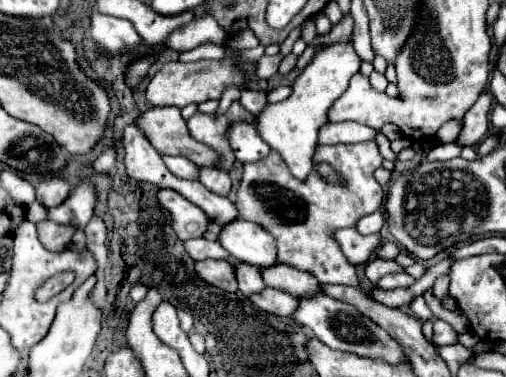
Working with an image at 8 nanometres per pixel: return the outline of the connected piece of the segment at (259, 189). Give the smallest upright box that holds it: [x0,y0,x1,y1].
[237,142,383,286]

